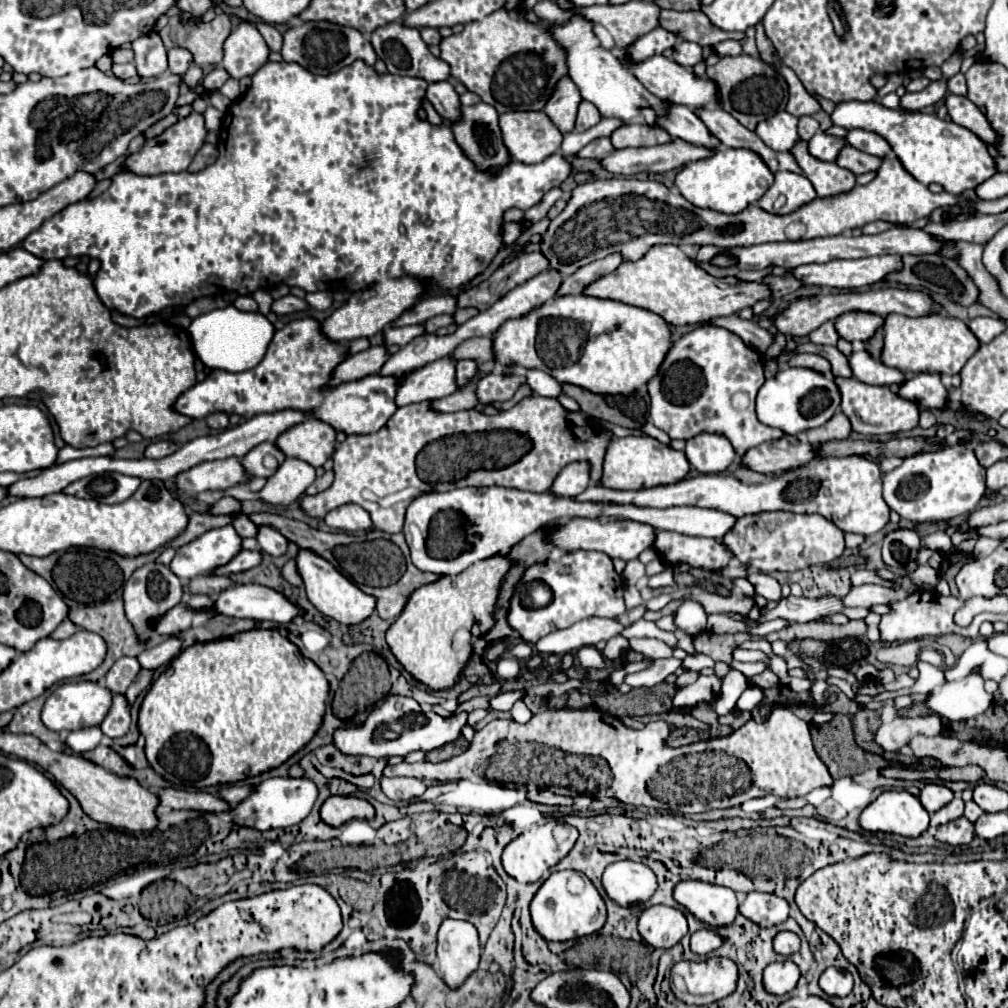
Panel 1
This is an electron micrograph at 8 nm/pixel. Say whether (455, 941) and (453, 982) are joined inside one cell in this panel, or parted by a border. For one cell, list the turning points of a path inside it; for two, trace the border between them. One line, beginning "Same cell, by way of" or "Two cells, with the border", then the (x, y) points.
Same cell, by way of (455, 962)

